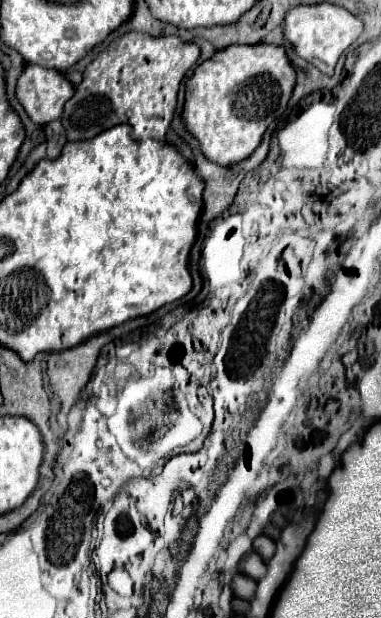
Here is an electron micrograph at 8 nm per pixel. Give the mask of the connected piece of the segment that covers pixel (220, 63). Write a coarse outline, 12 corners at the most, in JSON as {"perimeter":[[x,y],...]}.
{"perimeter":[[233,45],[185,83],[207,159],[247,159],[291,99],[281,45]]}

